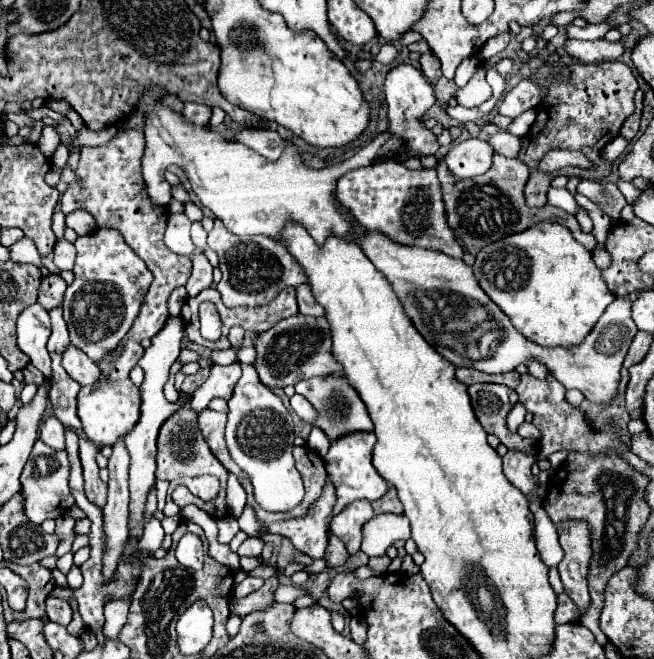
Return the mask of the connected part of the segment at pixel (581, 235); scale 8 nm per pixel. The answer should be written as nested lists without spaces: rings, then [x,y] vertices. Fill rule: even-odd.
[[[495,154],[493,166],[483,176],[475,176],[475,178],[467,178],[467,180],[455,180],[453,174],[449,172],[449,168],[447,168],[443,156],[437,160],[435,170],[437,170],[439,182],[443,186],[443,202],[445,202],[445,212],[447,212],[447,224],[455,232],[463,250],[473,254],[473,256],[485,244],[489,244],[493,240],[501,240],[507,234],[521,232],[521,230],[525,230],[525,228],[529,228],[537,222],[543,222],[543,220],[567,226],[573,232],[575,240],[581,242],[585,248],[589,248],[589,250],[597,248],[597,240],[595,240],[593,232],[583,232],[573,214],[569,214],[561,208],[555,208],[555,206],[529,208],[525,204],[523,188],[525,188],[525,182],[527,182],[529,168],[527,168],[527,164],[523,164],[517,158],[505,158],[501,154]]]

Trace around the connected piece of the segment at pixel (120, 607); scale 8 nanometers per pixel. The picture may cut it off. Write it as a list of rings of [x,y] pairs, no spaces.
[[[120,598],[106,604],[104,608],[105,624],[103,634],[108,639],[117,639],[119,632],[127,621],[130,598]]]

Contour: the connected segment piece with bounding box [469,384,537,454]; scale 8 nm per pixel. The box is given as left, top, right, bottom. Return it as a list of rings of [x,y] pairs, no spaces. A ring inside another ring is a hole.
[[[473,384],[469,386],[469,396],[477,420],[487,434],[495,434],[507,448],[515,448],[525,454],[537,452],[537,440],[523,440],[521,436],[513,436],[505,426],[507,412],[517,402],[517,392],[513,388],[503,384]]]

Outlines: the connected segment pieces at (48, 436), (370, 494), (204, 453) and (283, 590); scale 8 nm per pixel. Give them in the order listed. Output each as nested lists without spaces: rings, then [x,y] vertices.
[[[55,416],[45,418],[45,422],[43,422],[41,428],[39,428],[39,434],[41,434],[41,440],[43,440],[47,446],[51,446],[51,448],[65,448],[63,424],[61,424]]]
[[[351,432],[351,434],[331,440],[329,452],[325,456],[325,468],[337,490],[337,498],[339,498],[337,510],[341,510],[345,502],[359,500],[359,498],[377,500],[385,494],[387,482],[377,474],[377,470],[371,464],[371,448],[373,448],[375,440],[377,438],[373,436],[373,432]]]
[[[189,402],[175,412],[163,426],[159,432],[159,440],[157,440],[157,480],[175,480],[181,476],[203,476],[203,474],[211,474],[217,476],[221,482],[221,492],[217,494],[217,498],[205,502],[205,500],[197,500],[195,506],[199,506],[201,510],[209,512],[211,516],[225,516],[225,482],[227,482],[227,472],[225,468],[221,468],[219,460],[209,452],[209,446],[205,444],[205,440],[201,440],[201,432],[197,428],[197,414],[189,408]]]
[[[279,586],[275,590],[273,598],[275,598],[275,602],[289,602],[291,604],[299,594],[303,594],[303,590],[297,586]]]

